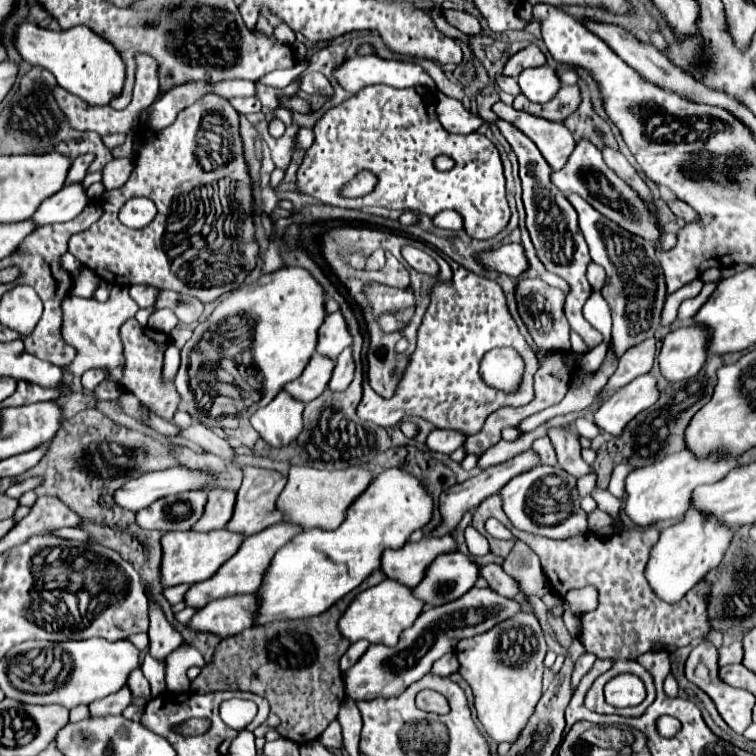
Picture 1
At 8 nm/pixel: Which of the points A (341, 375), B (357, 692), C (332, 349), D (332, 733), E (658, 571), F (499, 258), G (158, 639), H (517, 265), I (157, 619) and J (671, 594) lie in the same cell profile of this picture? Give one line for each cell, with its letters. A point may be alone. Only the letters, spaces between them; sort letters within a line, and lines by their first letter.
A
B
C
D
E J
F H
G I

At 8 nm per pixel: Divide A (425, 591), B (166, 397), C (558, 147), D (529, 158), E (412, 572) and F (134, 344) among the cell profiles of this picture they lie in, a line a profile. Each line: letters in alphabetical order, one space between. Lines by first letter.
A
B F
C
D
E

